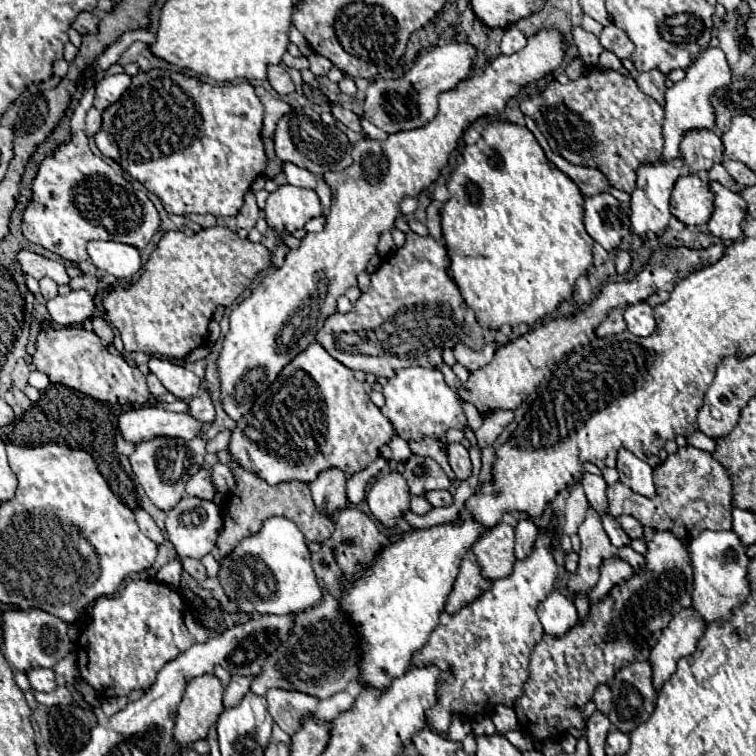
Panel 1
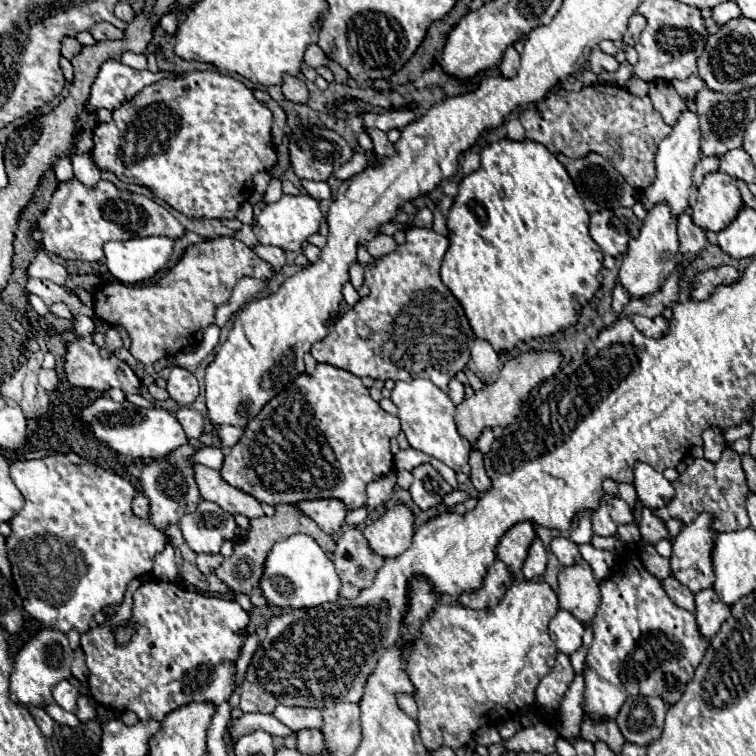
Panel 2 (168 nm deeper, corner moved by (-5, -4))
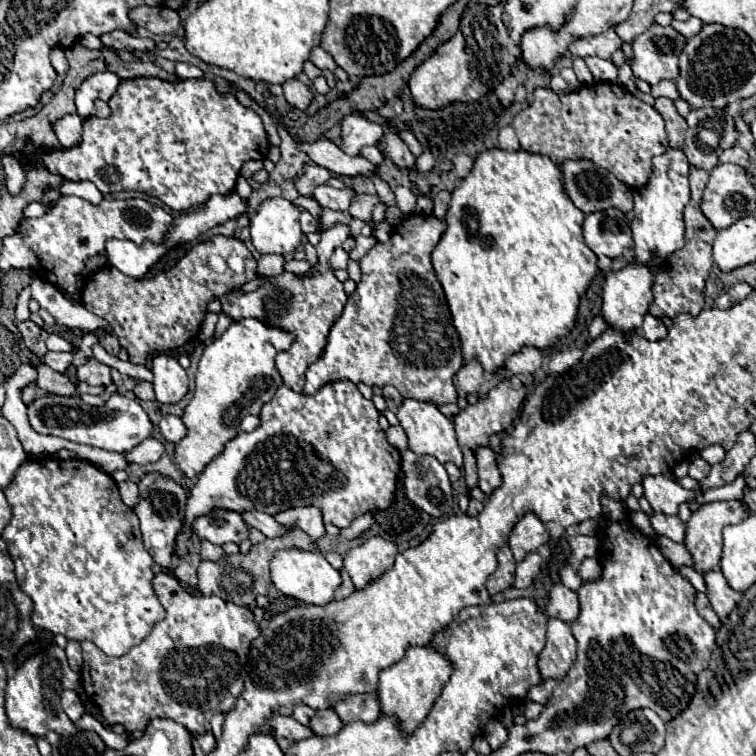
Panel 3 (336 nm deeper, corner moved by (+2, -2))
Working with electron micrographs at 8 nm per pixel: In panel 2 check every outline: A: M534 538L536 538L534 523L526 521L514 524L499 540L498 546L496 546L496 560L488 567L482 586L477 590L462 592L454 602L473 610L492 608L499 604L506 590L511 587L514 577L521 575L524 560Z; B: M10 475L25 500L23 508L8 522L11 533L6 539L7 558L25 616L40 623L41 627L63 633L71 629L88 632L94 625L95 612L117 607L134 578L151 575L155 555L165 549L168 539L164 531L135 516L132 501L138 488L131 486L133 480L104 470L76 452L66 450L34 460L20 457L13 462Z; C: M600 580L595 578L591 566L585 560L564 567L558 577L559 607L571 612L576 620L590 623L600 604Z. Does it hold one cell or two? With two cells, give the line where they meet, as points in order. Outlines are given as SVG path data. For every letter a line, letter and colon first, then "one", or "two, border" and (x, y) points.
A: two, border (496, 559), (500, 559), (514, 576)
B: one
C: one

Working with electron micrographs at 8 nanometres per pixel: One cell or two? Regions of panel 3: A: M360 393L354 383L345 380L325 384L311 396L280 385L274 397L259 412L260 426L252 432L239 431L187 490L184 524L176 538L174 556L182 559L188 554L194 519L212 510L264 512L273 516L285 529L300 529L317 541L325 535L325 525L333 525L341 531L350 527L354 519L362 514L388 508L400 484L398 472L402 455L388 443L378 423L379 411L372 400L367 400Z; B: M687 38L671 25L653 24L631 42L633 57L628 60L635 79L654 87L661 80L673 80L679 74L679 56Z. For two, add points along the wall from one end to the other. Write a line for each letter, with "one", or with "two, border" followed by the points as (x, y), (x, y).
A: two, border (273, 516), (288, 507), (314, 505), (320, 510), (324, 525)
B: one

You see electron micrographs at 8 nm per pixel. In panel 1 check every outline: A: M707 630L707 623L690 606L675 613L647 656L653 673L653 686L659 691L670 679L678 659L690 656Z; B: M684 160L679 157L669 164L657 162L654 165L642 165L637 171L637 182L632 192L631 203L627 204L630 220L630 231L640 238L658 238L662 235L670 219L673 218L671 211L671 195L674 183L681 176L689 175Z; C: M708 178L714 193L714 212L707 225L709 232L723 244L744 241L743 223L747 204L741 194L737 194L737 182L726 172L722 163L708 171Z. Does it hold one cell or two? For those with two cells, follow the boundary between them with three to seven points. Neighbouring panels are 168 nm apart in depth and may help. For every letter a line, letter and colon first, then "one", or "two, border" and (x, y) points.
A: one
B: one
C: two, border (710, 181), (717, 181), (729, 189), (735, 190)

